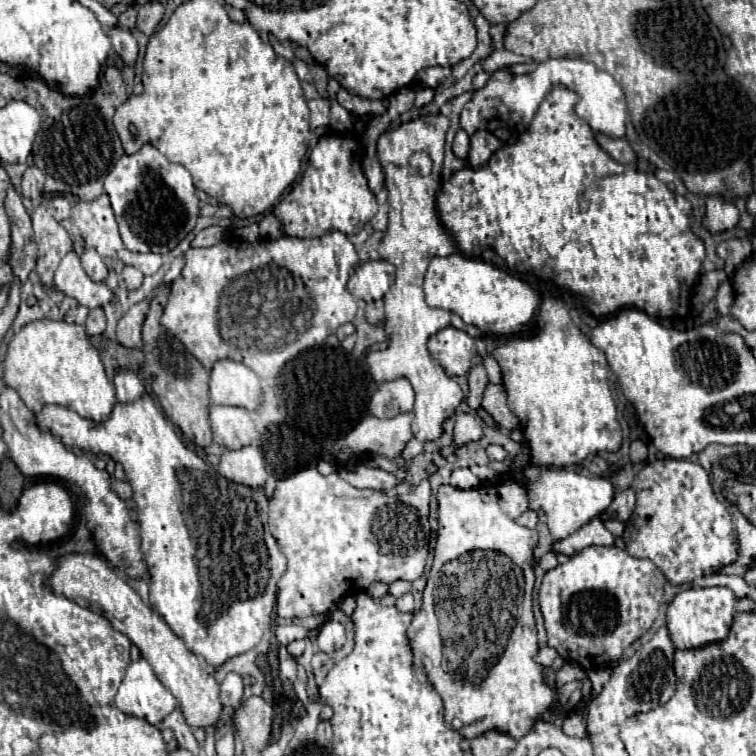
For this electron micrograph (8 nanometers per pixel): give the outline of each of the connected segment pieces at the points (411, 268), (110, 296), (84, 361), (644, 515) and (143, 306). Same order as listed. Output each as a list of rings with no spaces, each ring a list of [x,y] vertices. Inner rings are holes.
[[[442,114],[422,116],[412,122],[400,124],[394,130],[380,134],[378,138],[378,158],[386,174],[388,188],[388,228],[380,240],[378,254],[396,266],[396,282],[384,296],[386,304],[386,332],[390,336],[390,346],[380,352],[370,352],[366,362],[376,382],[394,380],[404,376],[410,380],[416,392],[412,432],[418,440],[434,440],[442,434],[442,422],[454,412],[462,402],[464,394],[460,386],[446,376],[444,368],[432,358],[428,350],[428,338],[450,326],[450,312],[440,308],[430,308],[424,300],[424,272],[434,256],[450,256],[454,250],[452,238],[440,224],[436,214],[436,190],[440,184],[440,170],[444,160],[444,136],[448,130],[448,118]],[[416,150],[428,152],[434,160],[432,174],[428,178],[412,178],[408,174],[408,156]]]
[[[70,252],[62,258],[54,274],[54,284],[60,292],[70,298],[76,298],[78,304],[90,310],[96,306],[104,308],[114,300],[114,292],[104,282],[94,282],[86,276],[76,252]]]
[[[36,320],[36,322],[26,324],[20,332],[16,332],[12,340],[8,342],[6,358],[2,360],[2,372],[4,372],[4,382],[18,392],[22,402],[32,412],[38,412],[44,404],[60,404],[78,412],[82,418],[100,422],[108,418],[116,402],[114,386],[106,378],[98,350],[92,346],[84,326],[70,324],[66,320]]]
[[[664,458],[648,462],[634,478],[632,488],[636,492],[636,510],[626,522],[624,542],[630,556],[652,560],[668,578],[670,584],[692,582],[700,574],[712,574],[738,558],[738,540],[732,524],[732,516],[724,504],[720,504],[712,492],[708,472],[690,460]]]
[[[148,298],[138,302],[136,306],[132,306],[122,320],[118,322],[118,342],[126,348],[142,348],[142,338],[140,338],[140,330],[144,324],[144,316],[148,312]]]

